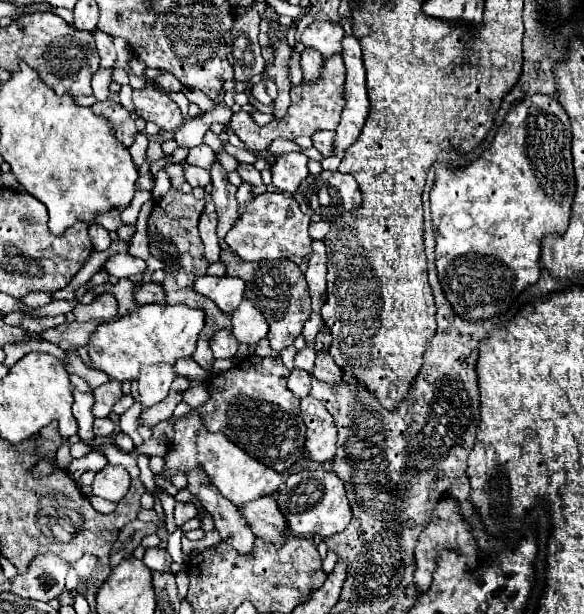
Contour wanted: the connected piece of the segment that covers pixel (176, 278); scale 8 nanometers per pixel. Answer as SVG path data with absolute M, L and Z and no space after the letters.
M171 187L169 193L163 195L159 201L155 201L155 205L153 205L153 211L147 219L147 237L149 237L151 255L155 255L157 259L167 263L165 279L161 283L161 287L165 291L165 301L171 305L199 307L205 311L205 329L201 331L201 337L197 339L197 349L193 353L193 359L211 375L213 374L213 361L215 359L213 359L213 353L209 349L209 339L213 337L213 333L217 329L223 329L223 327L231 329L231 317L221 313L211 299L193 291L195 277L205 275L207 267L209 267L209 263L203 257L203 241L201 241L199 231L197 231L197 221L203 213L203 207L205 207L205 199L197 201L193 195L181 193L181 191Z

